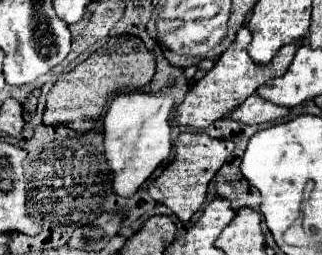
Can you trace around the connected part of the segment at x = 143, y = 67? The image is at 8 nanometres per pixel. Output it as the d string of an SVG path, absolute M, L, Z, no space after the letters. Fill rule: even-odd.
M116 36L110 38L108 44L88 56L82 64L78 64L72 72L62 74L58 82L52 86L48 94L48 106L44 112L46 126L68 126L76 132L88 132L100 122L100 114L104 112L108 98L114 90L124 88L144 88L154 76L156 64L150 50L146 50L144 42L136 36Z

